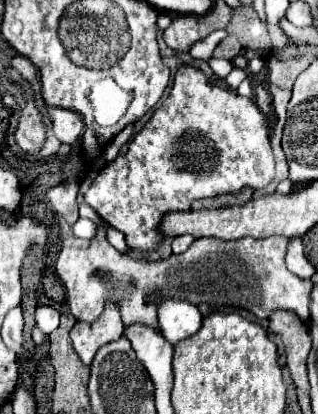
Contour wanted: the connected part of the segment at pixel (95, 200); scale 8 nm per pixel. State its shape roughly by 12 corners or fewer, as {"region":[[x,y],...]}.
{"region":[[178,67],[84,193],[134,251],[274,179],[254,99]]}

